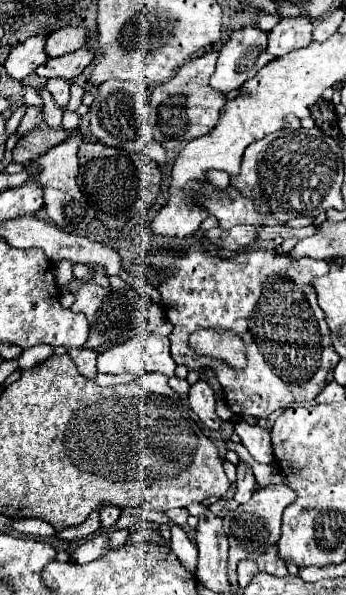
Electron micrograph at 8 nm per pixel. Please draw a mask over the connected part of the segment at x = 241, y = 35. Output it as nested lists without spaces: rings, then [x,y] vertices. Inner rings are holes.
[[[256,25],[234,31],[232,39],[220,49],[216,71],[210,77],[210,87],[218,93],[232,93],[244,81],[254,77],[258,69],[268,65],[272,57],[266,53],[266,33]]]

